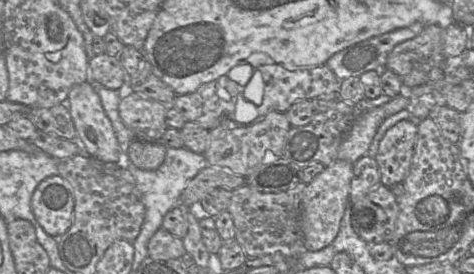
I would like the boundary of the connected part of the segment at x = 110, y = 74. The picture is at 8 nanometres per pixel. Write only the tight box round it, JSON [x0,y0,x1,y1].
[89,53,126,90]

